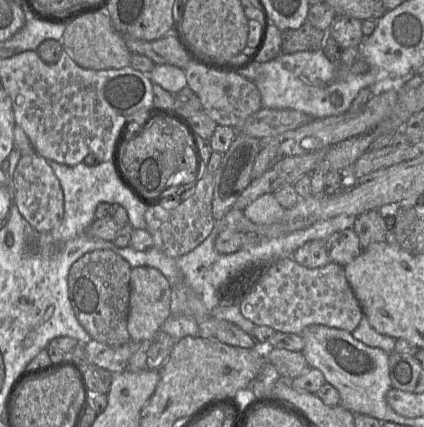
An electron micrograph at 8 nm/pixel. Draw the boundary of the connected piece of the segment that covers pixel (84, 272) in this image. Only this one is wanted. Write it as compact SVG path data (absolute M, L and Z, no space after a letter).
M108 249L84 254L69 271L69 299L78 321L92 339L110 347L120 347L131 340L127 329L131 271L124 258Z

